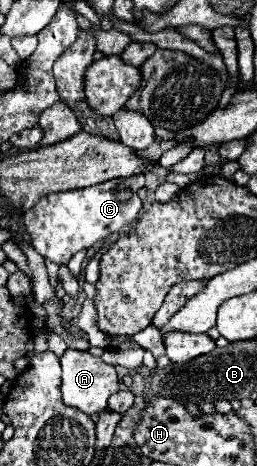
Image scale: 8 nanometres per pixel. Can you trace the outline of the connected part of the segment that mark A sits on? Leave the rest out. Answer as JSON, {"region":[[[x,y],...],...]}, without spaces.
{"region":[[[67,348],[65,354],[61,356],[61,368],[63,368],[63,382],[61,382],[59,390],[63,394],[63,402],[89,416],[103,412],[107,408],[109,396],[119,392],[119,378],[117,378],[115,368],[105,364],[101,358],[93,356],[87,350]]]}

